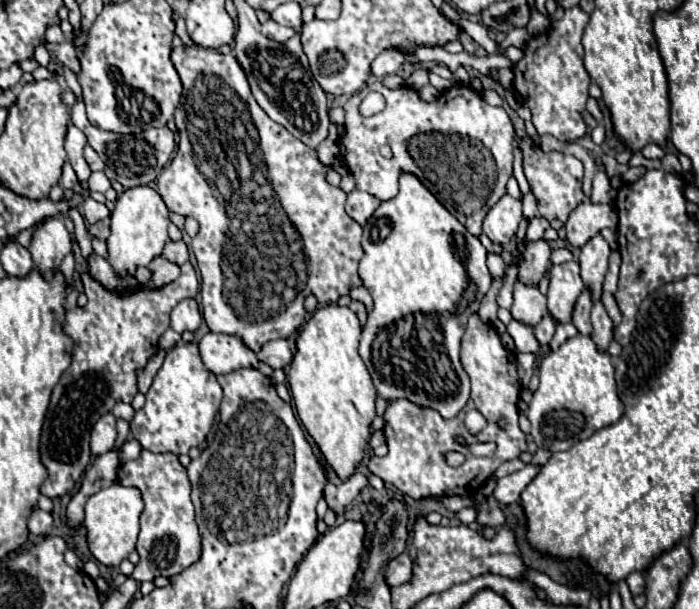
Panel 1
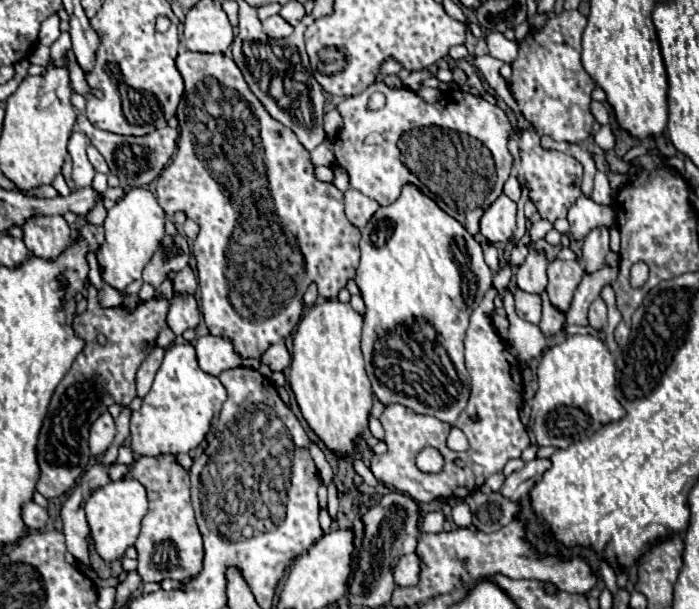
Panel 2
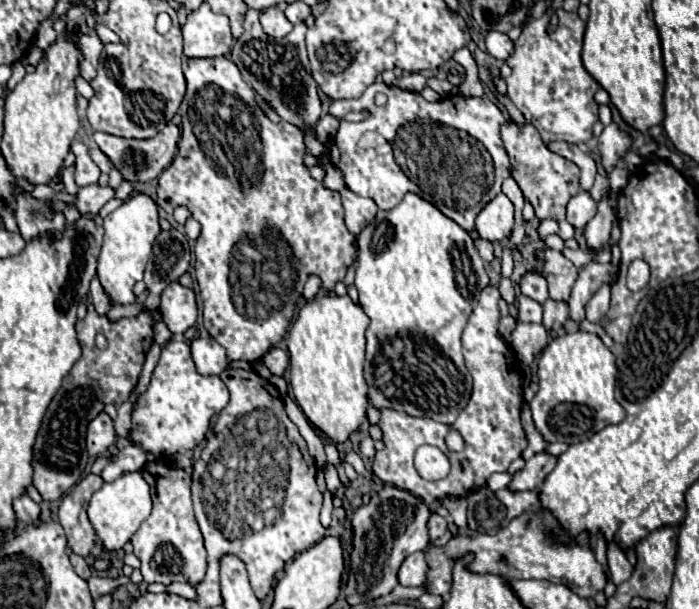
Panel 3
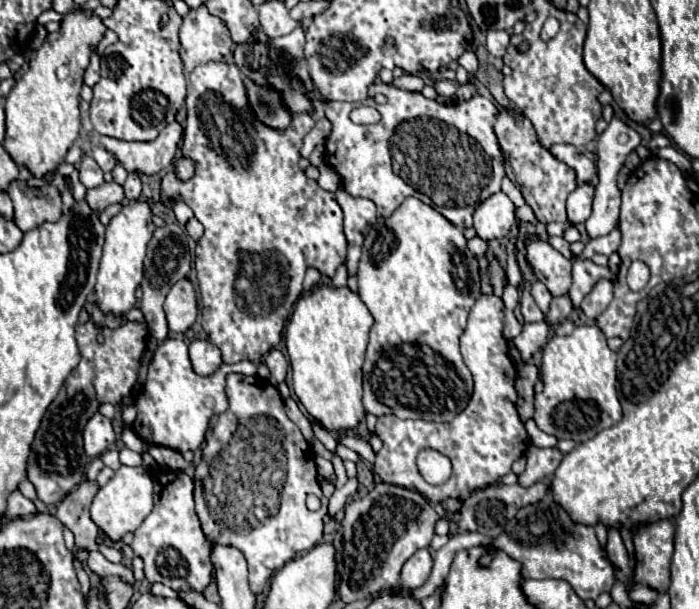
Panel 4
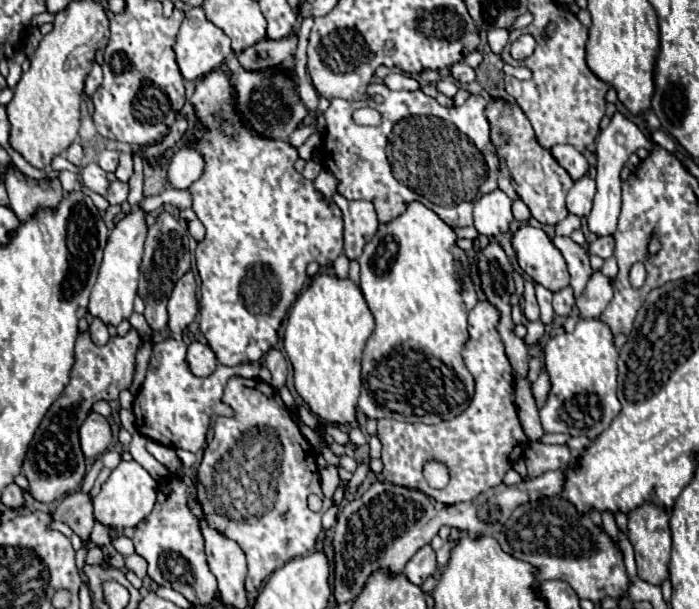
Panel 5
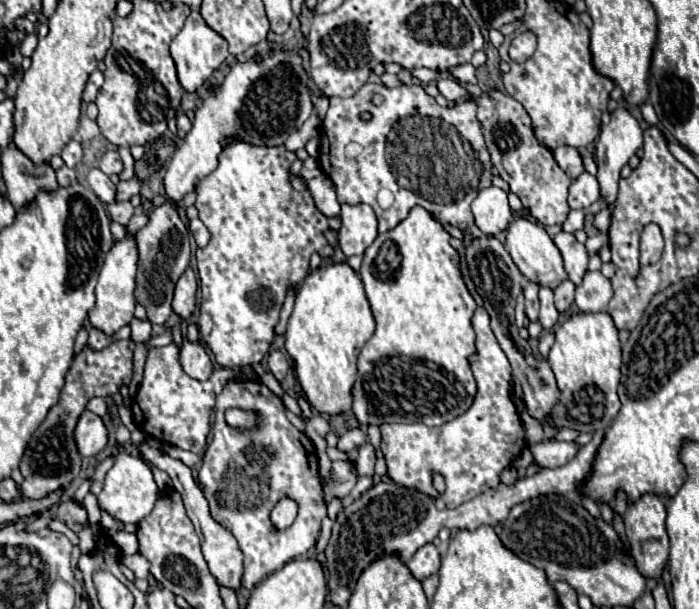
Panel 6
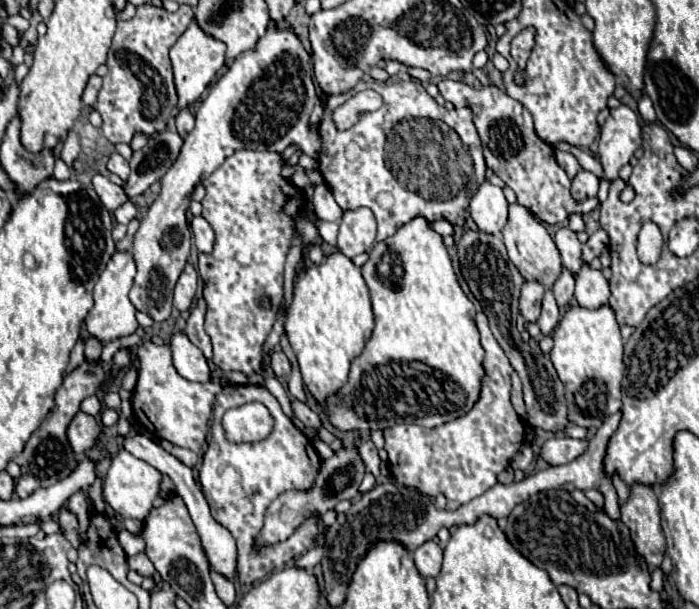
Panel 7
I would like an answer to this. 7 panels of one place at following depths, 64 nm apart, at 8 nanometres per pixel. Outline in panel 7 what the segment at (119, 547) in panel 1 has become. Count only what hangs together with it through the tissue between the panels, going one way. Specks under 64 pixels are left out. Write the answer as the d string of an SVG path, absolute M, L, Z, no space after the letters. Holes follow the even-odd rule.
M120 450L110 464L110 470L106 474L106 482L104 482L104 500L106 504L120 516L120 518L134 518L134 520L144 520L152 508L154 498L160 492L160 478L162 474L152 468L146 462L136 460L132 454L128 454L126 450Z

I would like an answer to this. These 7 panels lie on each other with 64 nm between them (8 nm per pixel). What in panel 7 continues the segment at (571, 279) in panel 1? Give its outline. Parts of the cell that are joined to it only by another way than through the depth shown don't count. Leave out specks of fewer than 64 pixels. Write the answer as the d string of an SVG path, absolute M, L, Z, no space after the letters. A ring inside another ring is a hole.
M510 204L508 222L506 222L502 234L504 234L504 244L508 250L508 256L514 262L514 266L520 270L520 274L526 280L540 282L544 288L552 288L552 284L558 280L558 276L562 272L562 260L560 260L558 248L554 246L554 240L546 232L544 224L540 220L536 220L524 206Z

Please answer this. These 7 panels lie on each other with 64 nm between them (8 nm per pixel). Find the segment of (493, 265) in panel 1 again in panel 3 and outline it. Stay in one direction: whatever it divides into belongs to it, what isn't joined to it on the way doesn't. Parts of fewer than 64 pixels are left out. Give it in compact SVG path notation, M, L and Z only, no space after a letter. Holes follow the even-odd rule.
M478 238L474 244L484 261L491 262L494 259L494 249L491 242Z

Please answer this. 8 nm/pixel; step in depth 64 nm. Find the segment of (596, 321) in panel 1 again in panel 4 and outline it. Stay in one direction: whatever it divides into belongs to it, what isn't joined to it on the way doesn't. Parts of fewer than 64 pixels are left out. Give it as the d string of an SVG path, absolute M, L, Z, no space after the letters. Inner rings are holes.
M600 280L596 284L596 288L584 298L584 304L580 308L586 314L586 318L594 322L608 308L610 300L612 300L612 282L610 280Z

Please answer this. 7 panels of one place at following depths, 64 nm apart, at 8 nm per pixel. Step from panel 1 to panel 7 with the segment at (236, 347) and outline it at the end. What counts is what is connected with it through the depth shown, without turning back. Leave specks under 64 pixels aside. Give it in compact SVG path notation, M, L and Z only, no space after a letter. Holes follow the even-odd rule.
M176 332L170 340L170 348L174 354L174 366L176 370L194 382L208 382L210 380L210 368L200 348L196 348L184 332Z

